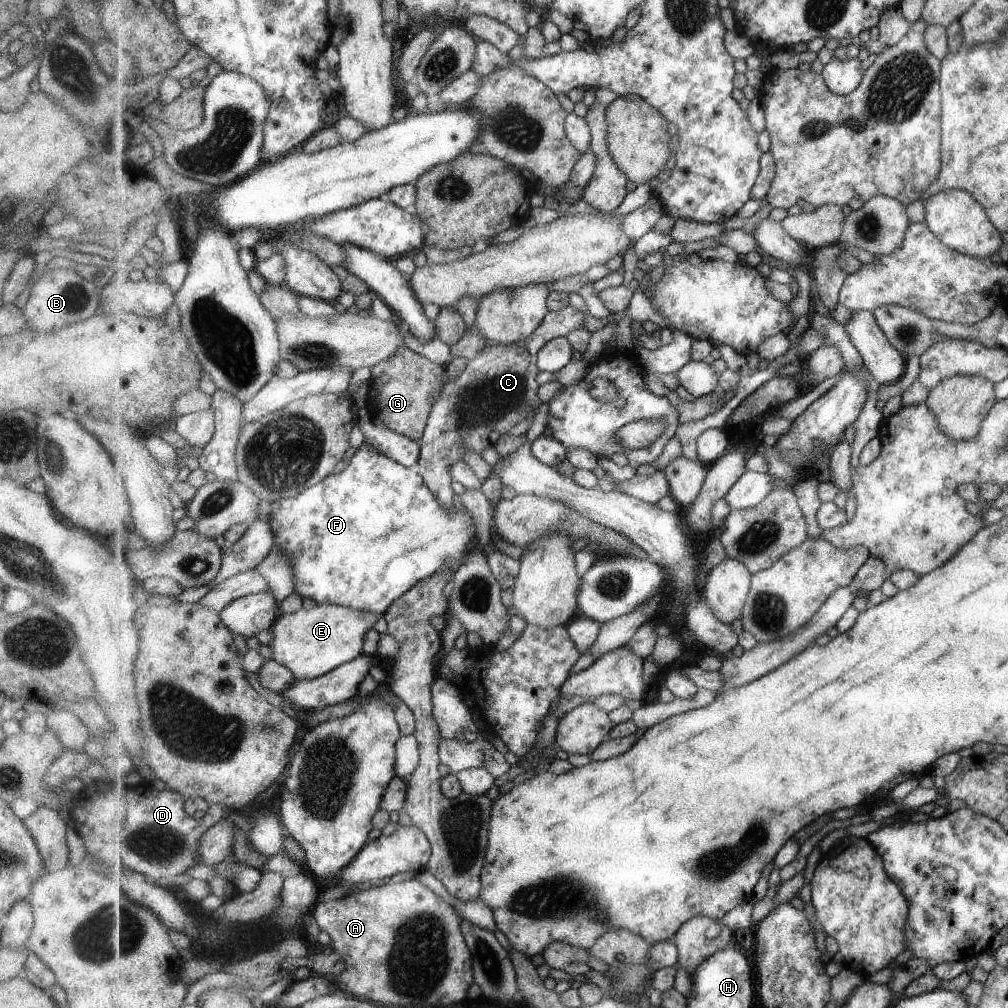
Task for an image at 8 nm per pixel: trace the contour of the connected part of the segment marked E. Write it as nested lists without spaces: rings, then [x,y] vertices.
[[[317,604],[313,609],[302,608],[295,614],[282,616],[272,626],[273,660],[291,669],[299,681],[315,680],[346,662],[364,654],[364,642],[378,614],[339,605]]]

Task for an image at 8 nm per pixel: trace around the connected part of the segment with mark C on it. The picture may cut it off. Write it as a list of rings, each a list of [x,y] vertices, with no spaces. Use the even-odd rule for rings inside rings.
[[[570,305],[560,311],[550,310],[531,338],[487,347],[468,363],[459,378],[443,389],[430,412],[426,431],[418,441],[420,457],[415,470],[423,476],[431,492],[447,509],[453,507],[456,498],[451,486],[451,464],[465,460],[469,451],[481,454],[487,446],[494,447],[505,434],[527,434],[533,421],[528,410],[539,402],[538,352],[553,339],[565,337],[577,328],[585,329],[585,314],[587,312],[579,312]]]

